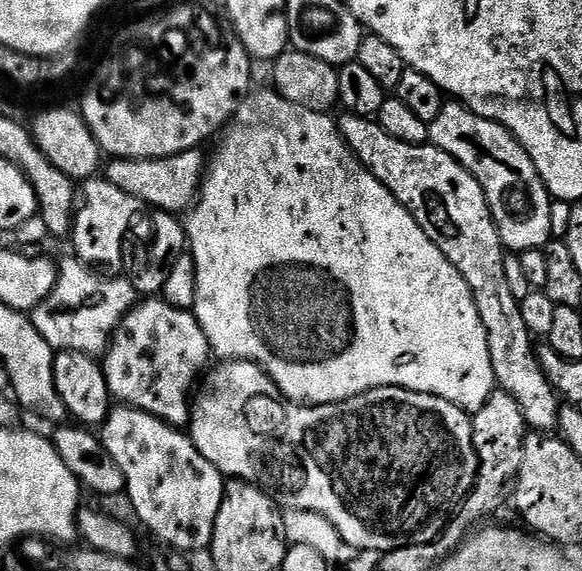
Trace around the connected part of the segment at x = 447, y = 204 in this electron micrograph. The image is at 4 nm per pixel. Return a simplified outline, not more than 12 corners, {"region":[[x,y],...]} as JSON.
{"region":[[344,112],[339,133],[457,267],[496,386],[532,430],[561,398],[509,288],[481,183]]}

